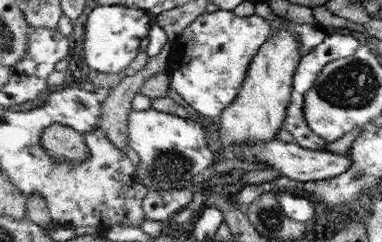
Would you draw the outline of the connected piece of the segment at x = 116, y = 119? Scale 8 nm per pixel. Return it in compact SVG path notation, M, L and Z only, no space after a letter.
M168 42L156 57L149 57L143 71L128 75L112 93L101 103L98 124L108 139L124 152L128 143L129 114L132 112L132 100L150 77L168 68L169 57L172 55L173 43Z

